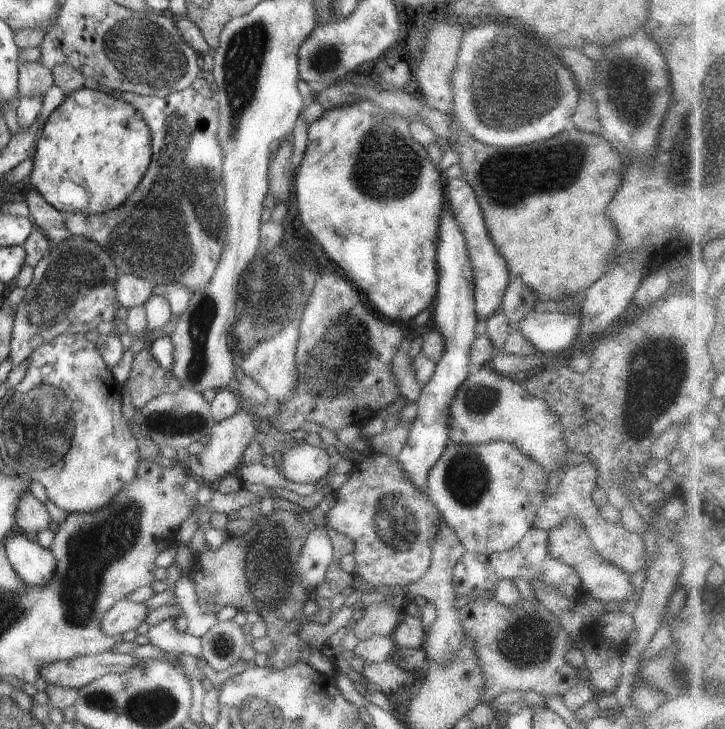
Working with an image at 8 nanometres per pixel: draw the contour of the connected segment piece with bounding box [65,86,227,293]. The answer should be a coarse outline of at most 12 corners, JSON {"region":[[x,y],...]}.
{"region":[[100,87],[152,160],[126,202],[65,214],[124,272],[193,293],[227,235],[218,102]]}

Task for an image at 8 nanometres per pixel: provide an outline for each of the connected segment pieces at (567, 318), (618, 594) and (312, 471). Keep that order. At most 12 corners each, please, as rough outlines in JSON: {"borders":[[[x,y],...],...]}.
{"borders":[[[532,310],[513,325],[538,351],[568,350],[582,326],[570,313]],[[578,518],[548,530],[548,554],[572,566],[591,601],[636,600]],[[302,441],[272,466],[290,482],[318,483],[331,452]]]}

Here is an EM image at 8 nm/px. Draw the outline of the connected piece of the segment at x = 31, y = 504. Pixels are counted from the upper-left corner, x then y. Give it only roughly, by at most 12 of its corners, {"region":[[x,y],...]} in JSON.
{"region":[[32,491],[18,502],[15,524],[25,534],[49,528],[50,515]]}

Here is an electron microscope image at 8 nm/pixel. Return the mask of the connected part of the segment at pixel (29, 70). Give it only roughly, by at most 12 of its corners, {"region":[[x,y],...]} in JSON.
{"region":[[19,64],[19,96],[43,96],[54,85],[50,68]]}

